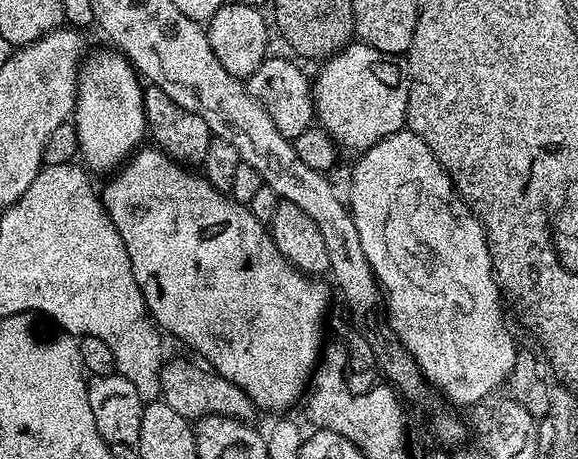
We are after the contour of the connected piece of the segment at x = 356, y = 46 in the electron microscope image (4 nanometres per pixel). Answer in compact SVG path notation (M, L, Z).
M360 40L350 42L338 54L324 59L322 66L325 67L318 72L317 78L315 74L312 79L313 109L316 121L342 151L357 150L356 152L364 152L370 150L379 140L406 129L409 72L402 63L400 66L397 62L400 61L394 55L379 52Z

